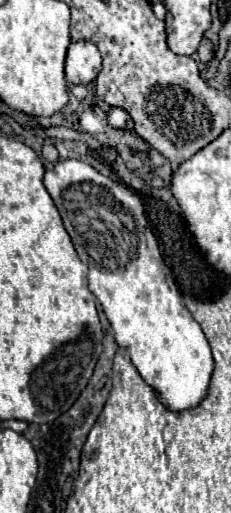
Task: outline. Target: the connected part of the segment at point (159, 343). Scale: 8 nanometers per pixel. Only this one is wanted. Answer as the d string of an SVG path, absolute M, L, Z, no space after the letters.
M82 160L56 162L52 170L46 170L44 186L62 216L66 232L70 234L80 260L90 270L88 288L102 304L102 310L114 330L118 346L128 352L132 364L136 366L144 382L158 392L162 404L176 412L196 406L208 392L214 360L200 324L188 312L182 293L172 276L172 270L166 266L160 254L158 242L144 216L140 196L124 182L114 182L112 178L100 174L96 168Z

